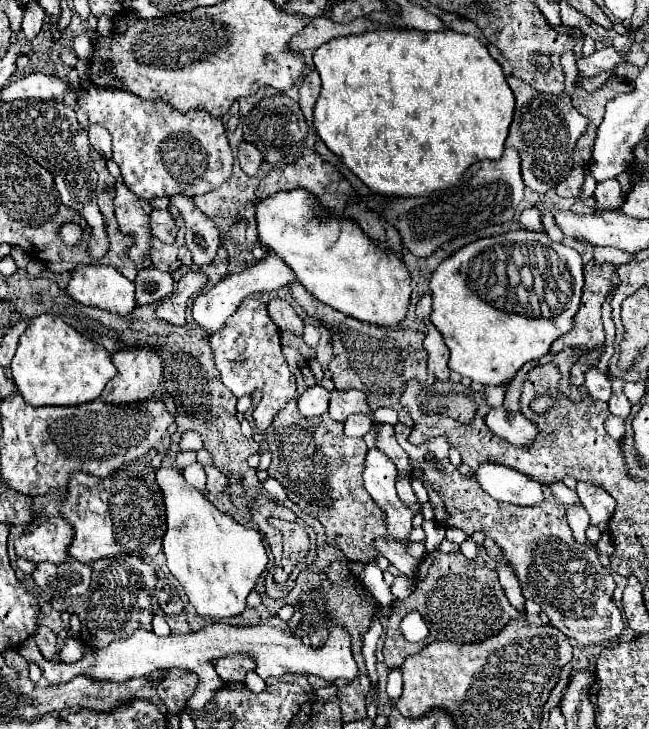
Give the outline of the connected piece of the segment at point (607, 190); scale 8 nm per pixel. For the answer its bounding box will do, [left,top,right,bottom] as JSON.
[595,179,623,209]

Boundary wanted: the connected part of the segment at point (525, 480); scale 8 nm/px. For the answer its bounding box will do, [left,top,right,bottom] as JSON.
[475,463,543,505]

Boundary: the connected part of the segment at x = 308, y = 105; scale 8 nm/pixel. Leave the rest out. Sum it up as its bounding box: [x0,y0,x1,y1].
[299,69,321,129]

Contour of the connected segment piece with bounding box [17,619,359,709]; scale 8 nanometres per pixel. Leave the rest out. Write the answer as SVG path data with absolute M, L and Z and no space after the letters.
M213 623L207 625L201 631L187 633L187 635L167 635L167 637L157 637L153 631L137 629L129 639L115 641L105 649L85 649L83 659L77 663L53 663L43 659L39 653L39 647L35 645L33 637L29 637L23 645L17 647L17 653L25 657L27 663L35 663L41 667L43 677L53 685L53 683L67 683L69 679L75 679L77 675L85 675L97 681L125 681L131 677L139 675L151 675L153 671L165 669L165 667L181 667L197 673L199 685L193 696L187 703L189 709L203 709L207 701L215 695L224 681L219 677L213 667L209 667L211 659L215 657L227 657L227 655L249 655L255 665L257 665L257 675L267 679L267 677L279 677L285 673L301 673L301 675L319 675L327 681L335 679L347 679L353 681L359 673L357 663L353 661L351 655L351 637L345 627L333 623L325 623L329 631L329 639L325 641L323 647L307 647L303 645L301 639L295 635L281 635L281 629L277 627L231 627L225 623Z

